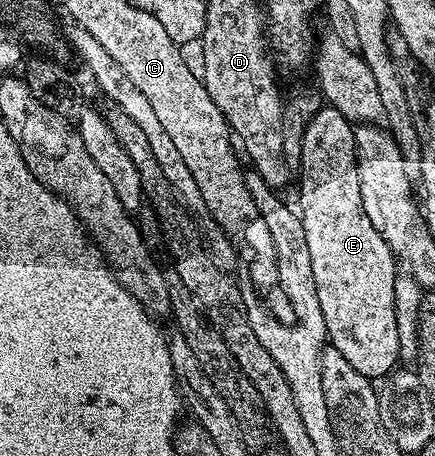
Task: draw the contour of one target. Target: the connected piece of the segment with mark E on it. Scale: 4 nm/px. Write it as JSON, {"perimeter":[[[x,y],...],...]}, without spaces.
{"perimeter":[[[322,107],[305,124],[305,134],[301,136],[299,216],[303,223],[303,235],[307,235],[307,248],[311,250],[311,275],[315,275],[315,291],[319,295],[319,307],[323,307],[328,344],[337,349],[339,355],[343,355],[343,359],[359,371],[359,375],[381,379],[394,372],[401,354],[399,327],[395,327],[395,279],[399,276],[399,262],[391,247],[387,247],[383,235],[371,227],[367,211],[363,211],[354,128],[354,122],[348,121],[332,107]]]}

